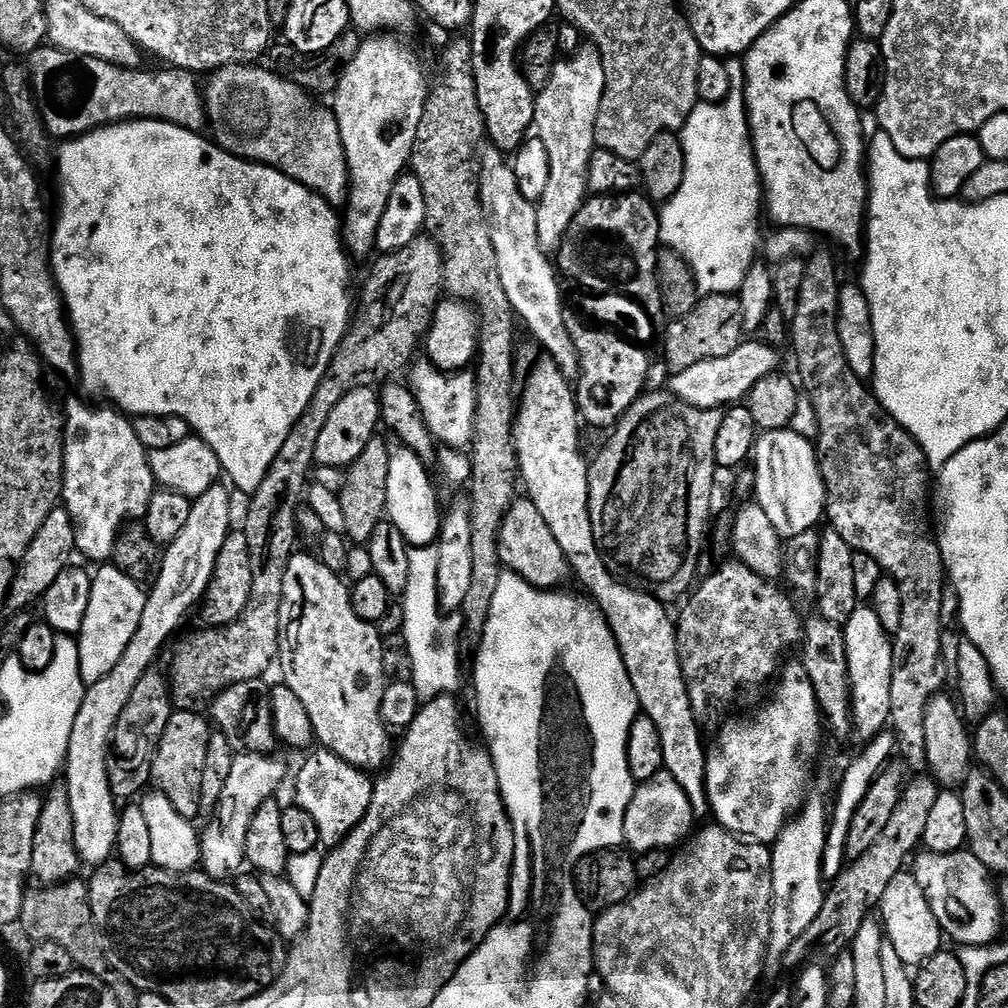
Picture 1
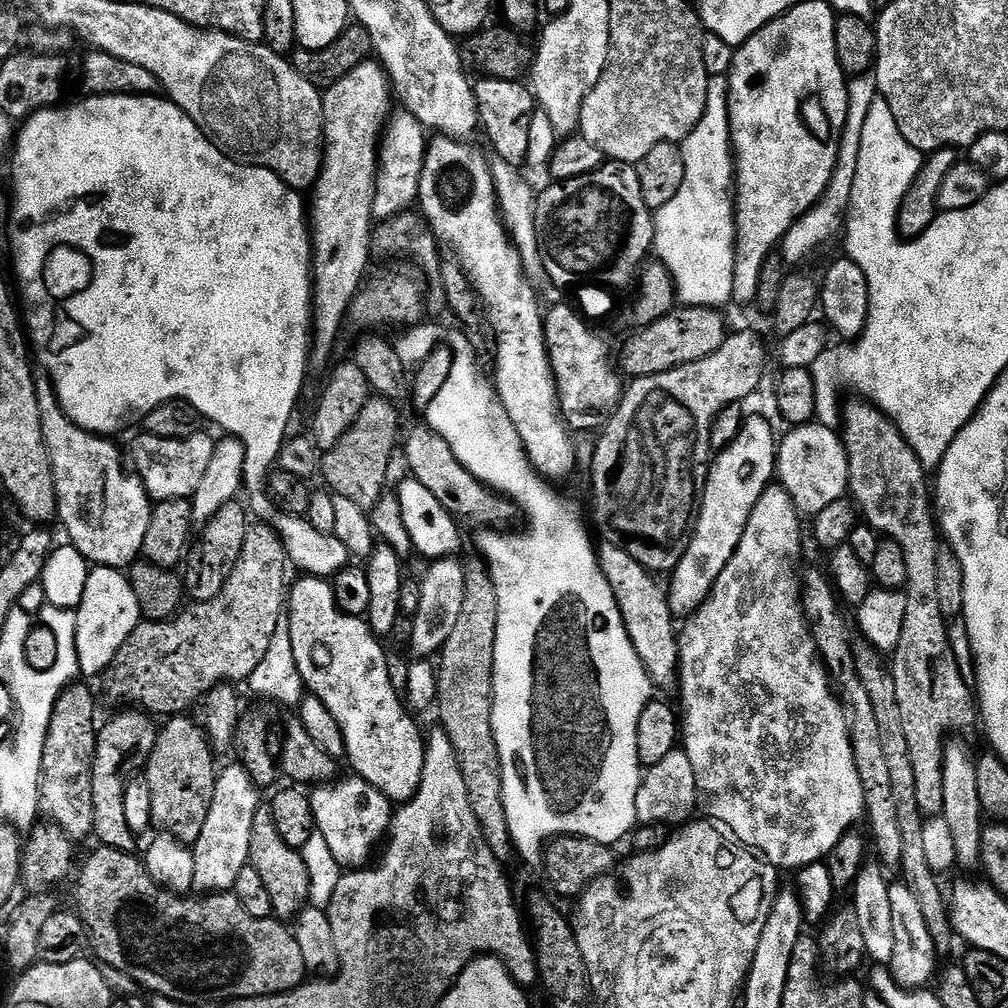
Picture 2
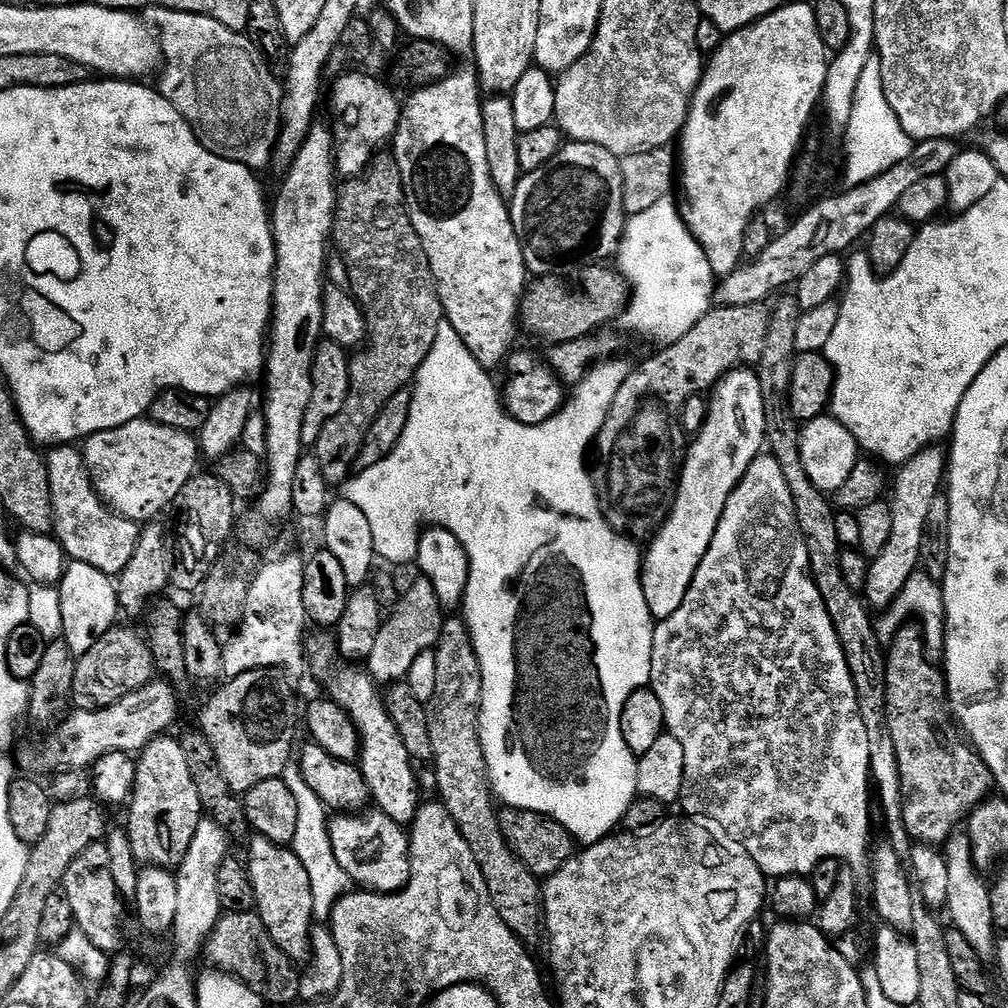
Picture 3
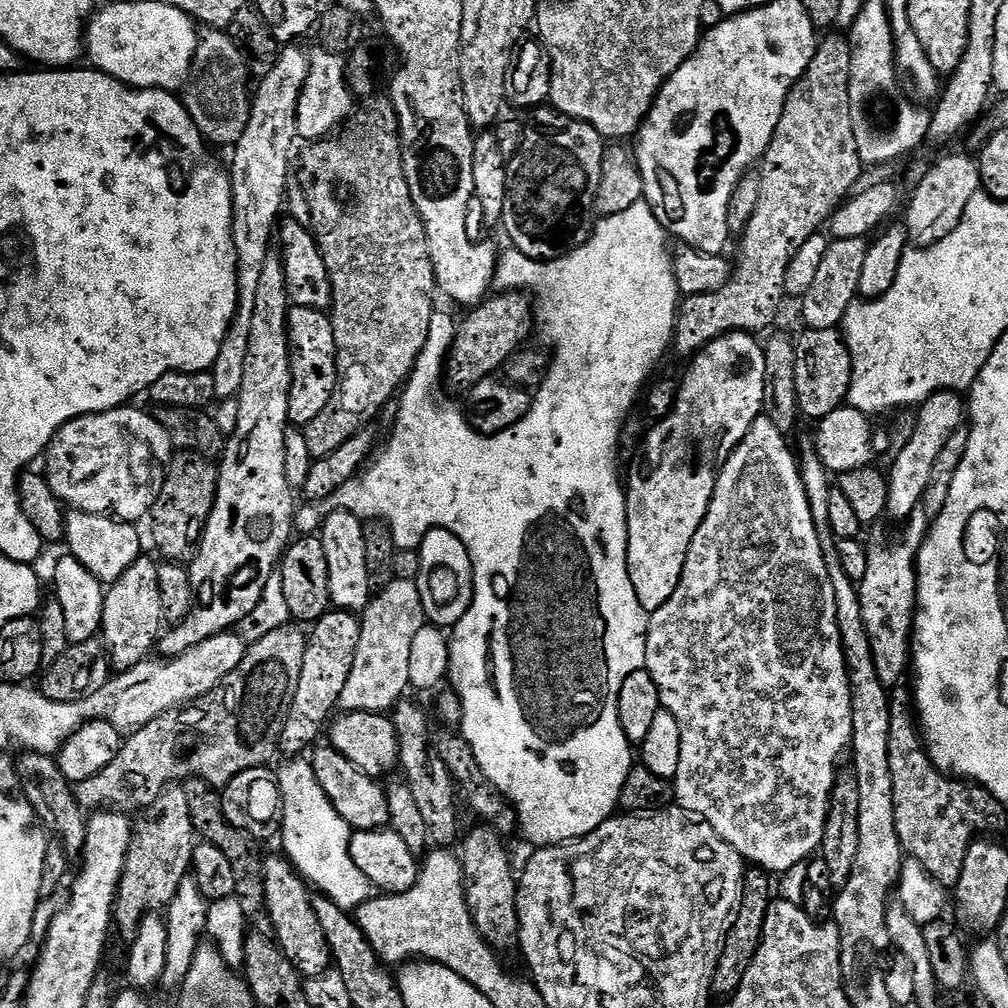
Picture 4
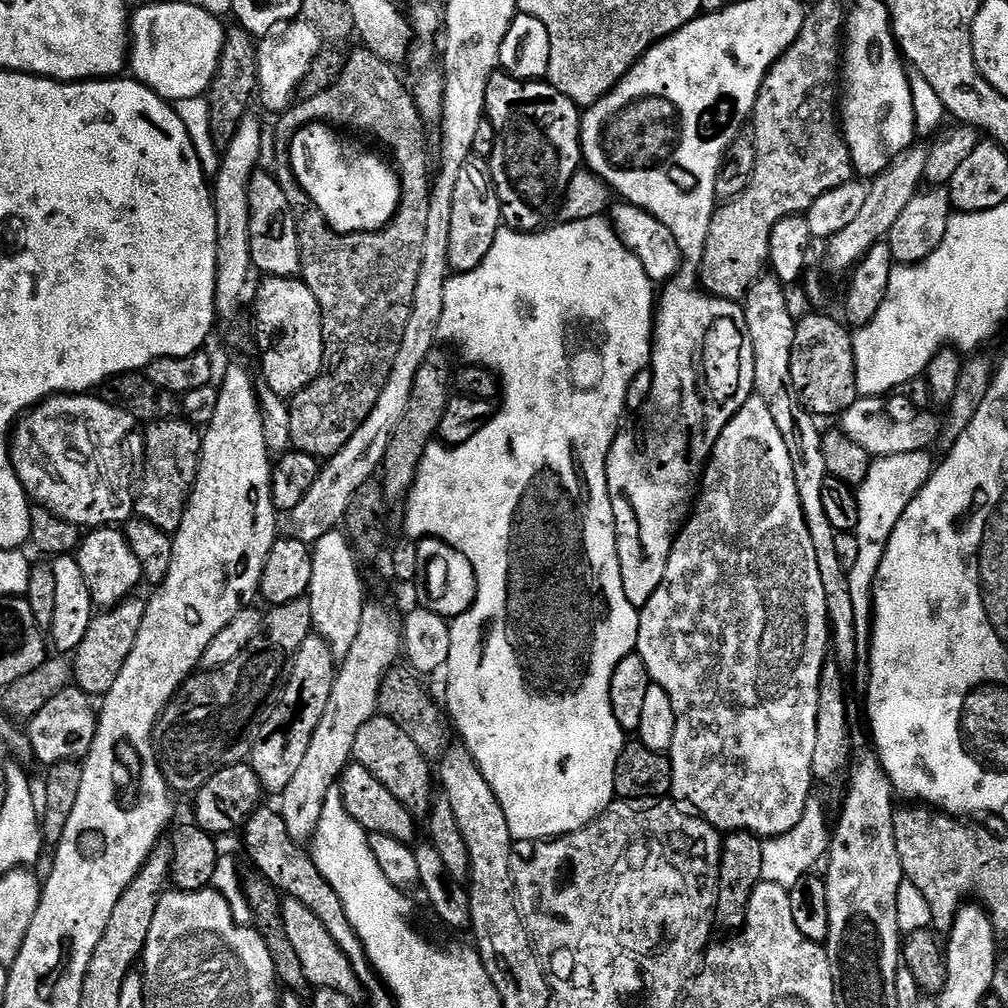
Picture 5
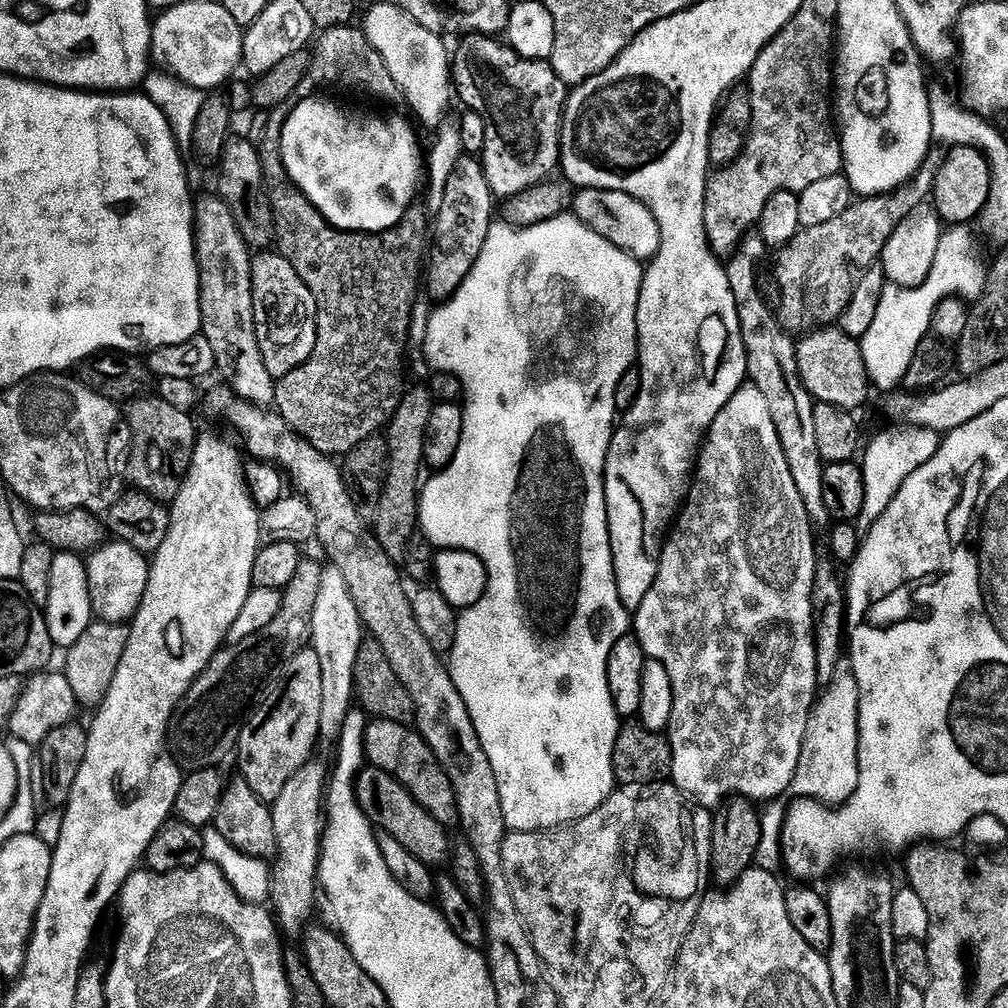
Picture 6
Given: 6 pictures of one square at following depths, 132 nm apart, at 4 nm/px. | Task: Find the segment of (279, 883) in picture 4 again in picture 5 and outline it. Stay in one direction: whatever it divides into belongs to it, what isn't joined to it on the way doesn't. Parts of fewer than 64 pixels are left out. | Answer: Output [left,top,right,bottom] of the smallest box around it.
[282,899,366,1002]

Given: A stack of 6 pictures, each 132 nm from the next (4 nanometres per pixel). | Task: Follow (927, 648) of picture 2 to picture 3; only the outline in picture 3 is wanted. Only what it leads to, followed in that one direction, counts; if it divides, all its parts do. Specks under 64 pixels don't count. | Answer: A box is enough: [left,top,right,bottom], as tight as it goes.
[884,622,994,846]

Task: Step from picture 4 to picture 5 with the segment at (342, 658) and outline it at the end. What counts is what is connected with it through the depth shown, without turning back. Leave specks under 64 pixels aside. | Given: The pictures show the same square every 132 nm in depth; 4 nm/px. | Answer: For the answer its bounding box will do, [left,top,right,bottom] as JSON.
[250,634,338,794]

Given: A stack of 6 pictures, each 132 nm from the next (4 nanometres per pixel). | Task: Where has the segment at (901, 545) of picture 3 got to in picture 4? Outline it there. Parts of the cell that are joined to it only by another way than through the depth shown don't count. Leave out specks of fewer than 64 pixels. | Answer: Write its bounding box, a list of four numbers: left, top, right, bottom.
[887,389,966,520]

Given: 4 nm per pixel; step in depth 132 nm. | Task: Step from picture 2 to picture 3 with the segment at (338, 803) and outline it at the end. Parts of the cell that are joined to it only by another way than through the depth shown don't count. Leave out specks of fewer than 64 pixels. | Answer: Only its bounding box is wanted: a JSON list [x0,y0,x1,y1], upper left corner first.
[328,810,412,892]

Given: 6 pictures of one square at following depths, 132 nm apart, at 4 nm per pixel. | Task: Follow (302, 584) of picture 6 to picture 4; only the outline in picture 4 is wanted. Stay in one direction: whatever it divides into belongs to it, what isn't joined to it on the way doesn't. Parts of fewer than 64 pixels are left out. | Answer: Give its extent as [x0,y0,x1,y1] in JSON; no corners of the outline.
[74,622,308,814]

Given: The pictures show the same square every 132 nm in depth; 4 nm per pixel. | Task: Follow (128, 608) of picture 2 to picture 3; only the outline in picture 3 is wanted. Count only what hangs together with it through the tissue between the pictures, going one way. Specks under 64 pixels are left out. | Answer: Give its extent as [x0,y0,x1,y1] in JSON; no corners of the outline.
[58,561,121,658]

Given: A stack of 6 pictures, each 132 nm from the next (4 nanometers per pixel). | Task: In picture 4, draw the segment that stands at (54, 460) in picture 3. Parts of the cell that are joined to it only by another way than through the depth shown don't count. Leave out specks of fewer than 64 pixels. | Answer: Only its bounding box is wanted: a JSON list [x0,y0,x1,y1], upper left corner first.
[64,510,142,586]

